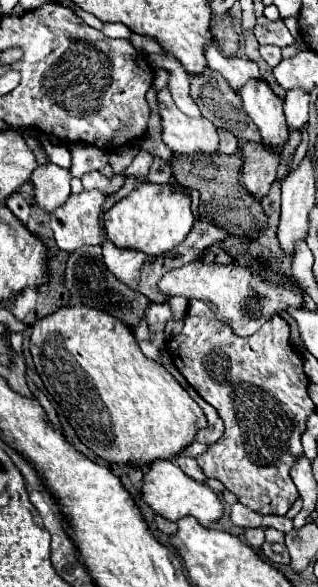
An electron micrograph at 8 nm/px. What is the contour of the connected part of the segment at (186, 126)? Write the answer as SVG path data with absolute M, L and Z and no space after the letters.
M168 90L158 92L158 112L162 116L162 140L174 154L218 152L220 138L216 126L206 118L188 118L182 114Z

